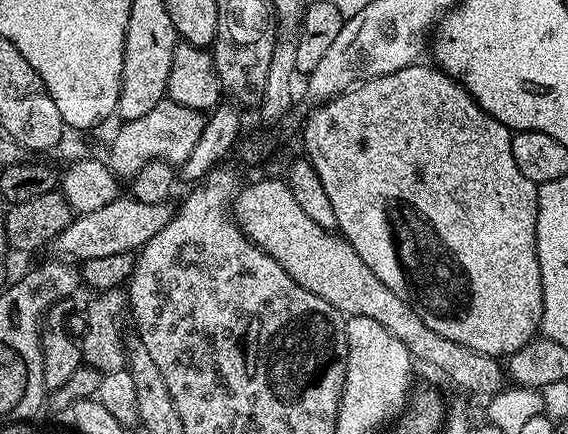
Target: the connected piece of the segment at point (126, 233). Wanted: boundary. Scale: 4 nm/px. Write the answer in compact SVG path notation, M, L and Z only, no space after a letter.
M121 195L99 210L74 216L72 223L51 242L51 249L65 257L74 257L77 263L100 259L102 255L140 251L151 235L159 235L159 231L167 227L175 212L171 206L169 203L139 203L132 195Z

